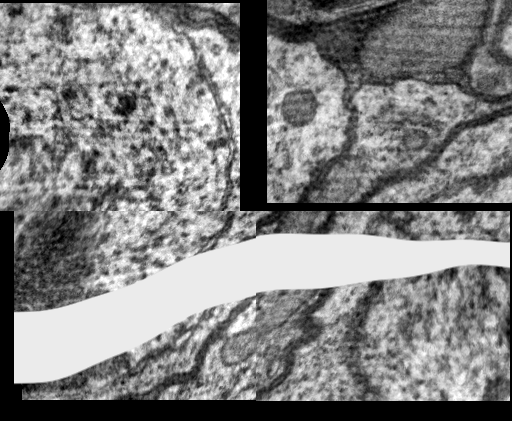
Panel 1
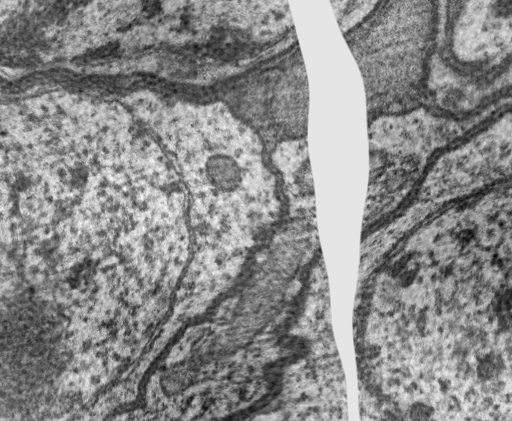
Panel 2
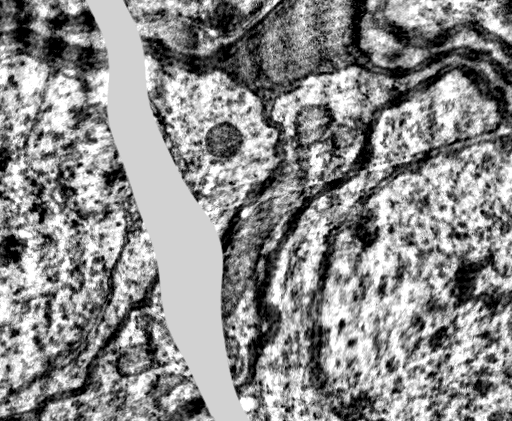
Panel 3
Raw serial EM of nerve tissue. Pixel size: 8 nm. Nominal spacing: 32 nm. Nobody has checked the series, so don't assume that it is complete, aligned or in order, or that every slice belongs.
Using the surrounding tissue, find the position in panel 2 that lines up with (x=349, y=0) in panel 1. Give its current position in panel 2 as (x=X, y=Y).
(x=257, y=47)

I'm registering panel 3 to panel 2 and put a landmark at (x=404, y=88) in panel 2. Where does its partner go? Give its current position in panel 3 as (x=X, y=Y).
(x=334, y=49)

